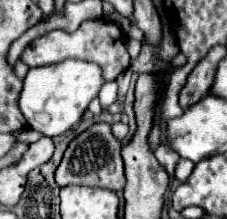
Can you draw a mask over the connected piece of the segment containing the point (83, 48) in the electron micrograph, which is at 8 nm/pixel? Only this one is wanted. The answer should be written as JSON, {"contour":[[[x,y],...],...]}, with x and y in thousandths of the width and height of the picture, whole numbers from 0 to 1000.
{"contour":[[[449,87],[370,96],[326,151],[300,151],[300,142],[220,142],[203,160],[150,178],[97,233],[88,269],[123,306],[220,297],[229,279],[282,279],[282,269],[361,269],[361,279],[432,288],[449,306],[449,333],[458,333],[467,370],[511,361],[573,297],[573,260],[564,260],[564,233],[555,233],[555,169],[537,160],[537,142],[511,114],[467,105]]]}

